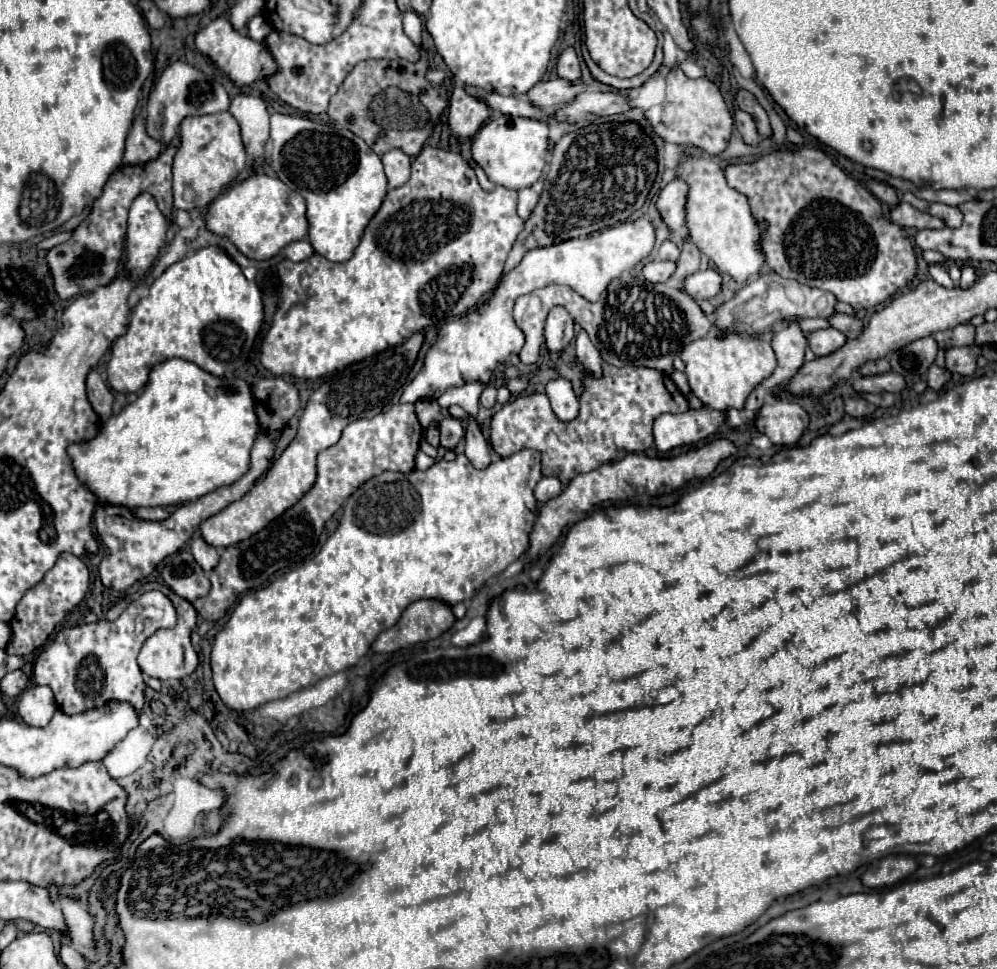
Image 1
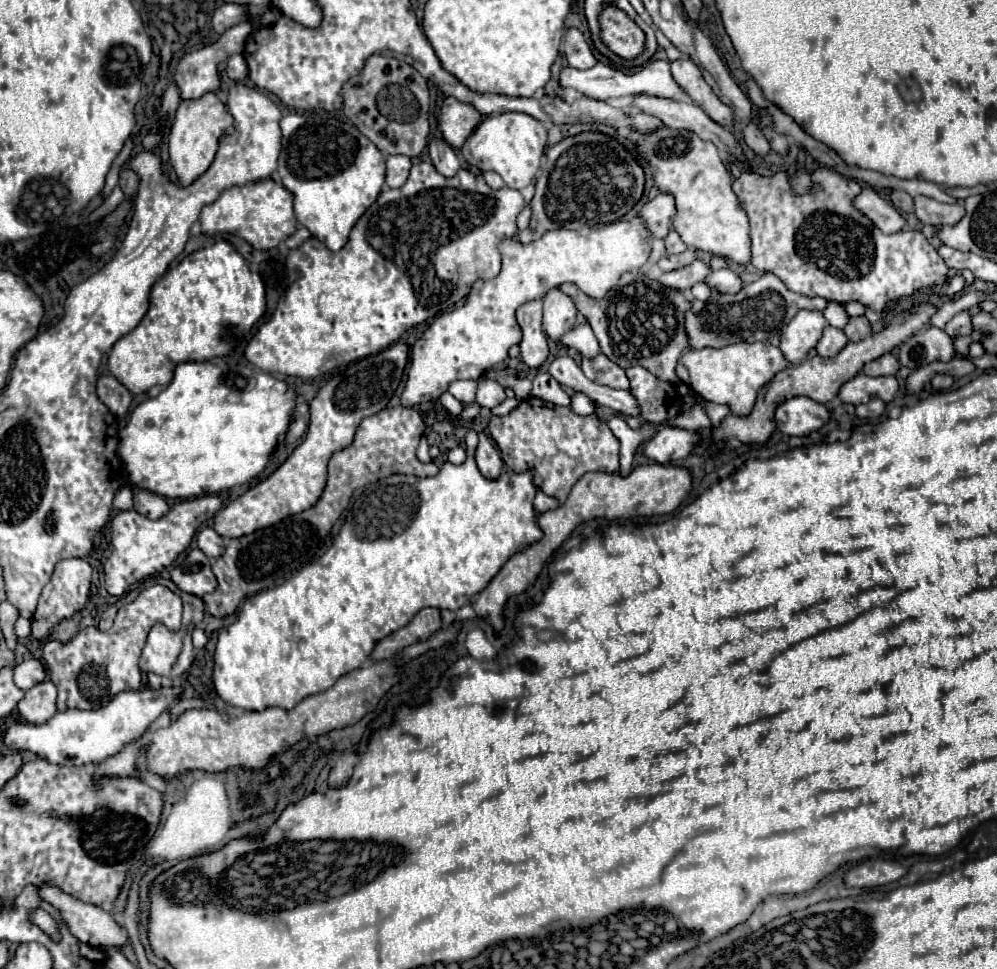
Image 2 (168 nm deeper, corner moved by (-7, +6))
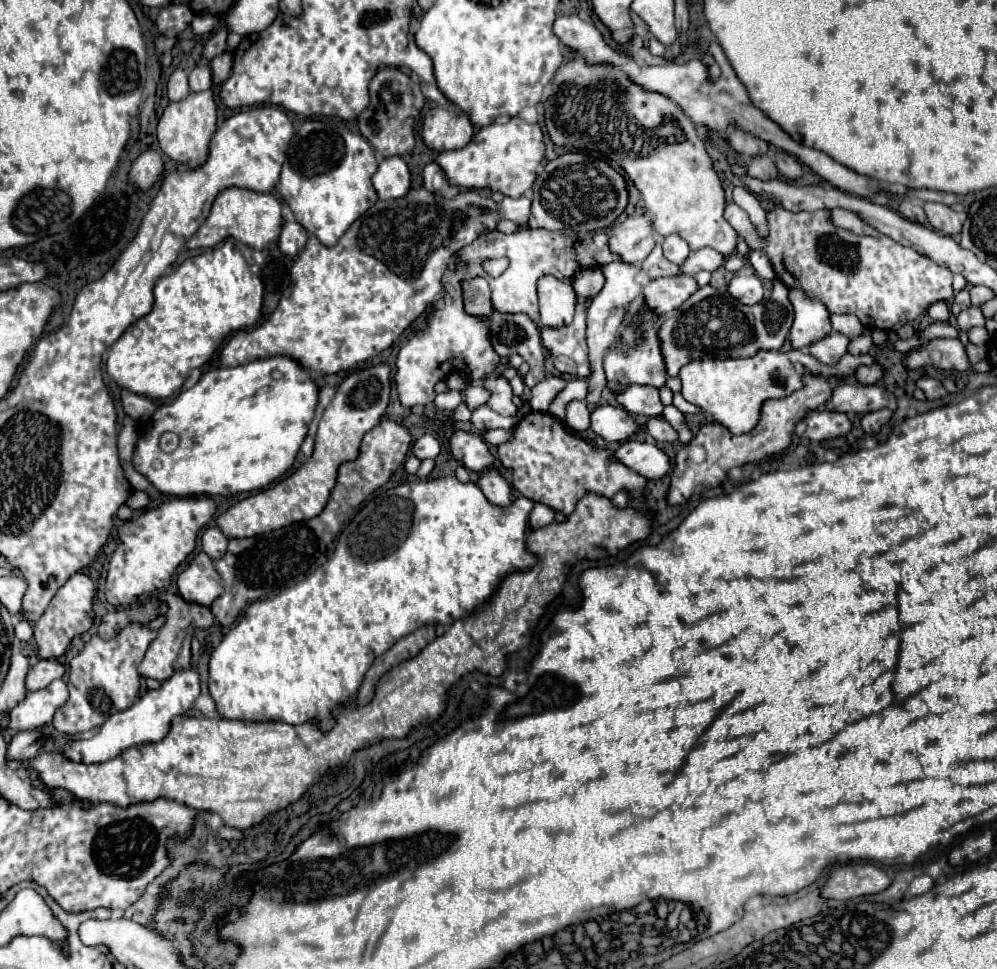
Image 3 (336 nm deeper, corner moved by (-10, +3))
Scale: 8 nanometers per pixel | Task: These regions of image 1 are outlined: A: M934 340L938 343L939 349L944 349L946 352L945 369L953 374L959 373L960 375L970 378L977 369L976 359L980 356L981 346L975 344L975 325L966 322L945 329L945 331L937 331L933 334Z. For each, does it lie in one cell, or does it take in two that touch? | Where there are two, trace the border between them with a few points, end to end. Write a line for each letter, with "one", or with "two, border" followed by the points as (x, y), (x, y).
A: two, border (974, 344), (950, 347), (945, 350)

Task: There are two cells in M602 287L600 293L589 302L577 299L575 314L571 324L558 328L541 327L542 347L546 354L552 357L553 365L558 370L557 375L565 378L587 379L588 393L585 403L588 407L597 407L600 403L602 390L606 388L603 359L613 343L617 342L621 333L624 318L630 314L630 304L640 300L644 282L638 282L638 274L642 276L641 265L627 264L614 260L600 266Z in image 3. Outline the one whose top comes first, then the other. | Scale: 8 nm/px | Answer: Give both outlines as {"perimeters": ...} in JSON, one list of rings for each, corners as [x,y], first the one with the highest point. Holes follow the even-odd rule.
{"perimeters":[[[[614,260],[600,266],[602,273],[602,287],[600,293],[589,300],[587,305],[587,332],[586,341],[589,349],[589,362],[591,374],[587,378],[588,393],[585,403],[588,407],[597,407],[600,403],[602,390],[606,388],[606,375],[604,373],[603,359],[613,343],[617,342],[621,333],[624,318],[630,314],[630,304],[640,300],[644,282],[638,282],[638,274],[642,276],[641,265],[627,264],[621,260]]],[[[577,299],[571,324],[558,328],[541,327],[542,347],[552,357],[557,375],[587,379],[591,374],[589,349],[586,341],[587,305]]]]}

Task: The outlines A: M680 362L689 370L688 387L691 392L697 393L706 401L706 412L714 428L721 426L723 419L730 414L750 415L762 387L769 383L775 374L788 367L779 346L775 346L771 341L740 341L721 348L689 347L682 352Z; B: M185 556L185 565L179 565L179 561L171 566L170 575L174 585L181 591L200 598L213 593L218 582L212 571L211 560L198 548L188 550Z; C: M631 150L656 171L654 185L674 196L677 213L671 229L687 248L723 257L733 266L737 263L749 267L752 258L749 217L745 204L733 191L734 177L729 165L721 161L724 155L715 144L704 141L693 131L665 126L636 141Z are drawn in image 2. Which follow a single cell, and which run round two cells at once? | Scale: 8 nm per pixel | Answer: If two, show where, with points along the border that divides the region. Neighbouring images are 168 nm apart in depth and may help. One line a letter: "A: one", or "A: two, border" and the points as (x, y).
A: two, border (706, 402), (712, 401), (726, 404), (729, 407), (730, 413)
B: one
C: one

